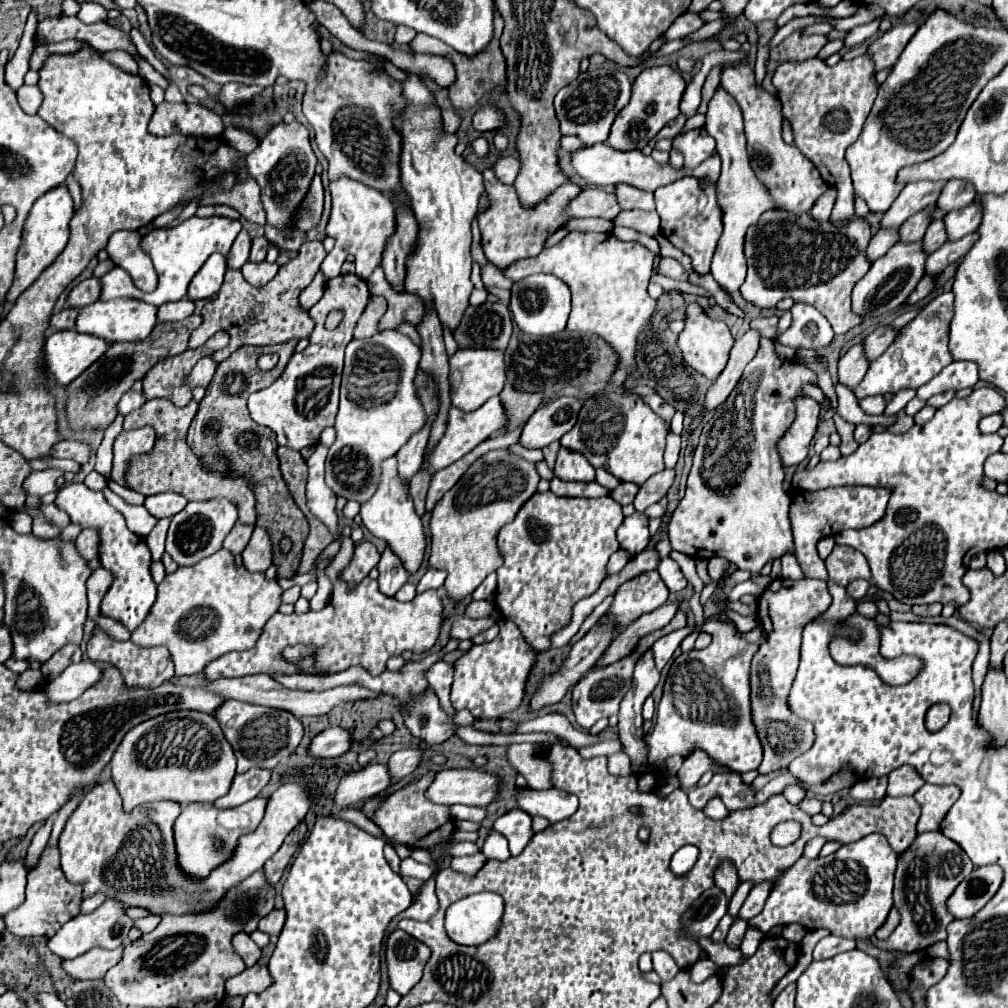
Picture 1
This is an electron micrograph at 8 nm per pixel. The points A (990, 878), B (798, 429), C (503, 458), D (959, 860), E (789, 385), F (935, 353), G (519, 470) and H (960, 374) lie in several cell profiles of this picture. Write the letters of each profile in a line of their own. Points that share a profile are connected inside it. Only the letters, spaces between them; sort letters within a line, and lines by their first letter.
A
B
C G
D
E
F
H

